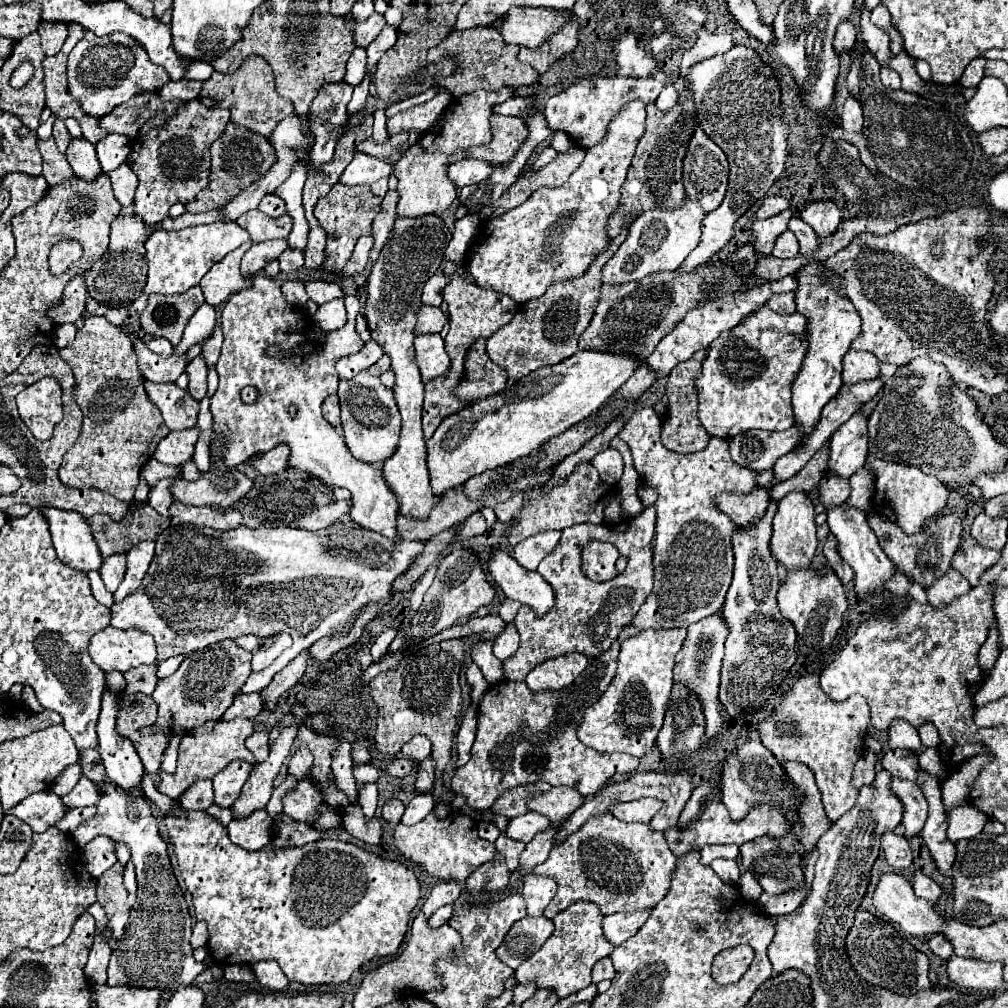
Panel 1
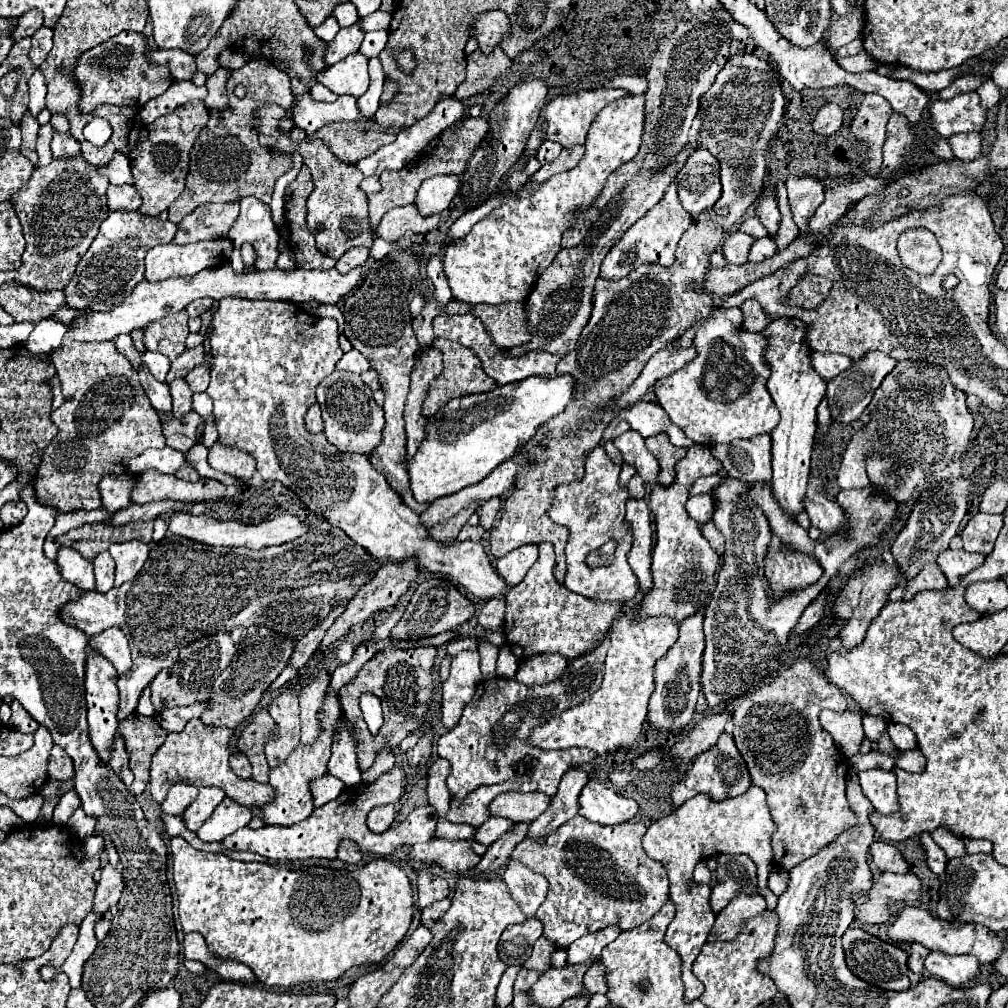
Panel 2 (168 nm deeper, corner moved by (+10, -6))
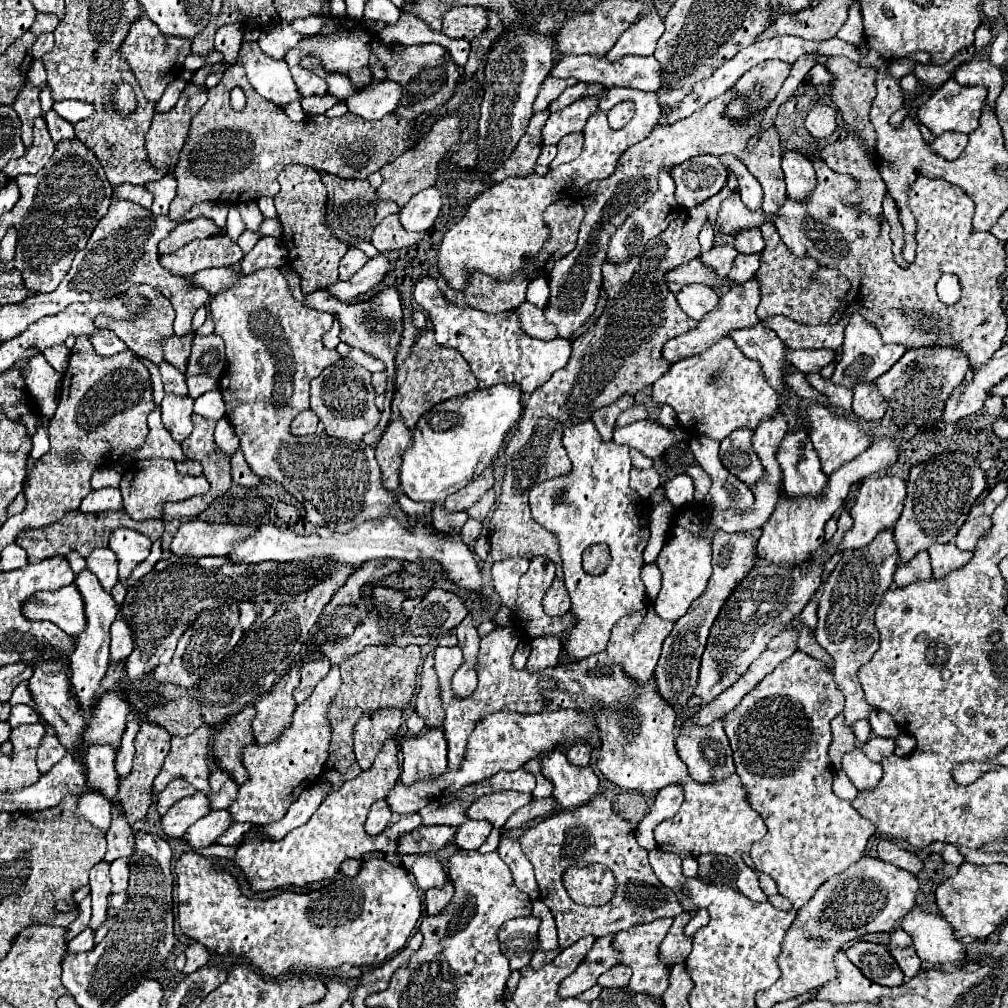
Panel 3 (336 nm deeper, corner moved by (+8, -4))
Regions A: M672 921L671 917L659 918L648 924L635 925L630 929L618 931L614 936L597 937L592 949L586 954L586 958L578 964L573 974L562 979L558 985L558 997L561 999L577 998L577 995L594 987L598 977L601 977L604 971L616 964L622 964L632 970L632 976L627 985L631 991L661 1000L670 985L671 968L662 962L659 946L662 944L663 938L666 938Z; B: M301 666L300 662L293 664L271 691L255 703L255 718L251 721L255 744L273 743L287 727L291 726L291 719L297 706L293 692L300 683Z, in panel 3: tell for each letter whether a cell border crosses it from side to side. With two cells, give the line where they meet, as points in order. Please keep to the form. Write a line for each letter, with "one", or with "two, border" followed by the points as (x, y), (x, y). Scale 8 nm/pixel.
A: two, border (613, 936), (610, 943), (618, 953), (620, 963)
B: one

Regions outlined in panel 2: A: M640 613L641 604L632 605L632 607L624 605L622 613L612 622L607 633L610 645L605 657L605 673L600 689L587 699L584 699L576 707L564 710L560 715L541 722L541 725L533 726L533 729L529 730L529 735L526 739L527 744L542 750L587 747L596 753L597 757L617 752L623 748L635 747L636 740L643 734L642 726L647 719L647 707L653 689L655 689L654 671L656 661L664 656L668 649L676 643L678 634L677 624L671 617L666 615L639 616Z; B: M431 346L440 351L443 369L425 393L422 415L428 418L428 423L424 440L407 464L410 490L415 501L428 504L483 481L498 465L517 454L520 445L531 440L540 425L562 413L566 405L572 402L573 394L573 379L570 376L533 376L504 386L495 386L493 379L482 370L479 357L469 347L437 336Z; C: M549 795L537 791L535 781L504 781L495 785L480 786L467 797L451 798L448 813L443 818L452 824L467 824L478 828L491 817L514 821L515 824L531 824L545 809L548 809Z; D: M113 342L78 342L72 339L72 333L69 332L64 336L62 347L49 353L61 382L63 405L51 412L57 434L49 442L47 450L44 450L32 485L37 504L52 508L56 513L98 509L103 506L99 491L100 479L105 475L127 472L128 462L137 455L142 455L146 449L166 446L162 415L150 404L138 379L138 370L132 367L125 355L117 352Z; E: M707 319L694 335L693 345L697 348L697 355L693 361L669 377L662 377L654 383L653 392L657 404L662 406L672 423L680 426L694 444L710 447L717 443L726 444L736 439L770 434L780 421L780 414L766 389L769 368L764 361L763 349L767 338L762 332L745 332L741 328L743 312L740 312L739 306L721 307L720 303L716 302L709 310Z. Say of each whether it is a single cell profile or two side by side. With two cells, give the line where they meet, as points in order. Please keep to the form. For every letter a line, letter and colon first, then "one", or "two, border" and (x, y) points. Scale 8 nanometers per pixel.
A: one
B: two, border (495, 387), (484, 392), (464, 394), (451, 398), (428, 418)
C: two, border (536, 791), (506, 790), (501, 792), (487, 804), (489, 815)
D: one
E: one

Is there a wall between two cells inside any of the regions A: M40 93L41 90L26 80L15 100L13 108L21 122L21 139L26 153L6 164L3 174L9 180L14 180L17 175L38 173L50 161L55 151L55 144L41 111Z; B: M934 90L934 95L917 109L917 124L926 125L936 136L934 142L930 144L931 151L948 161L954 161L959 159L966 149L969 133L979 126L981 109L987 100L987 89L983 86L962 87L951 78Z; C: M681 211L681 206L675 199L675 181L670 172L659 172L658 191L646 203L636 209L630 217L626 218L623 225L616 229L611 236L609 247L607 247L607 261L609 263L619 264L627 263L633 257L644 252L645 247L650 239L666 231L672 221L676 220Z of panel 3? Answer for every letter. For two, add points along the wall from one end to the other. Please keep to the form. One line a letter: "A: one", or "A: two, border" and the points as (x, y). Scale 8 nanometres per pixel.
A: two, border (42, 116), (40, 115), (33, 122), (33, 139), (26, 148)
B: two, border (968, 134), (950, 130), (936, 136)
C: one

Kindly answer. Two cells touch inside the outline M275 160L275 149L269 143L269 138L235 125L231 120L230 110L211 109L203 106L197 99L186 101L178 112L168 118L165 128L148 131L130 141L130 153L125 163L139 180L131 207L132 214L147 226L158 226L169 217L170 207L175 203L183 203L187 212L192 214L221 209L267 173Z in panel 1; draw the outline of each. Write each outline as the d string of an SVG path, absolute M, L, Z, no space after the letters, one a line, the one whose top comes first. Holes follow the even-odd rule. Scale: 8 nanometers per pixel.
M193 99L184 102L178 112L168 118L165 128L148 131L130 141L130 153L125 163L139 180L131 207L135 218L147 226L158 226L169 217L170 207L175 203L187 205L200 191L207 189L210 184L210 147L230 121L230 110L211 109Z
M232 120L227 123L224 133L212 143L210 154L210 184L207 189L198 193L194 201L185 205L187 212L192 214L210 212L213 209L225 207L240 192L246 190L267 173L276 160L275 149L269 143L269 138L264 138L241 125L235 125Z

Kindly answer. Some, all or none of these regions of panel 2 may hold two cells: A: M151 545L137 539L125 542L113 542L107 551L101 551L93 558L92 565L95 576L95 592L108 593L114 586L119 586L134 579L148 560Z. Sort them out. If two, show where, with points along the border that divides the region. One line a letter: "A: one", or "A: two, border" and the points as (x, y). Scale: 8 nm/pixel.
A: two, border (107, 551), (114, 562), (115, 585)

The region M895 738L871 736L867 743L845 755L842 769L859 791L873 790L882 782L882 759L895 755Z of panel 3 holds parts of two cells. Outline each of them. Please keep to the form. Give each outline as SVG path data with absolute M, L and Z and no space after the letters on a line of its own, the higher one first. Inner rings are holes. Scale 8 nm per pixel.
M871 736L867 743L862 744L861 748L868 759L881 762L882 759L895 755L895 738Z
M859 745L843 757L841 764L843 771L859 791L873 790L882 782L881 762L868 759Z

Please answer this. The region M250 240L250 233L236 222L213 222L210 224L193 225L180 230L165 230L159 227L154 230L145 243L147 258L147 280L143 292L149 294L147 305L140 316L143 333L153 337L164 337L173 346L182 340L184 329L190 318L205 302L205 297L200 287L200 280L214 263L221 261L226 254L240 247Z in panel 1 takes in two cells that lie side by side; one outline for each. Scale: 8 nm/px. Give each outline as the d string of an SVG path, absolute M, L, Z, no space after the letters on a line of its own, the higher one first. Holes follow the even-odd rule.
M213 222L193 225L180 230L154 230L145 243L147 280L143 292L175 295L185 293L200 284L200 280L214 263L250 240L250 233L236 222Z
M198 284L185 293L149 294L147 302L140 316L143 333L153 337L164 337L176 346L182 340L186 324L205 302L205 297Z

